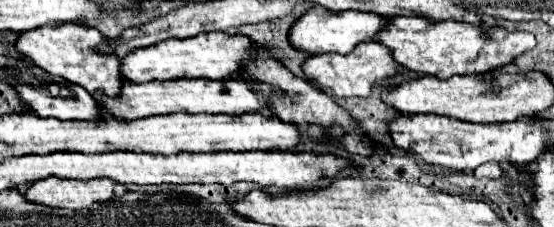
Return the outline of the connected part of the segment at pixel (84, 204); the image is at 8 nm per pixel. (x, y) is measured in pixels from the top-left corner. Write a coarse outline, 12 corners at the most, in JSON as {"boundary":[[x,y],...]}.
{"boundary":[[45,178],[23,198],[49,208],[89,208],[115,182]]}

